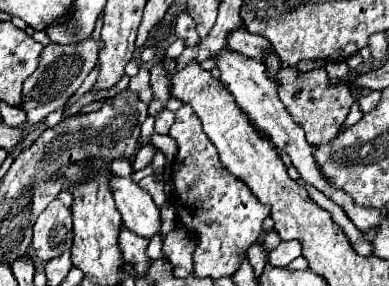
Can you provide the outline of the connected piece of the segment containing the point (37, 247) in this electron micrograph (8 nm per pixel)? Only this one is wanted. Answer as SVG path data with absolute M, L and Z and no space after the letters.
M53 200L33 224L31 246L41 260L51 260L71 250L73 226L71 210L65 208L59 200Z

